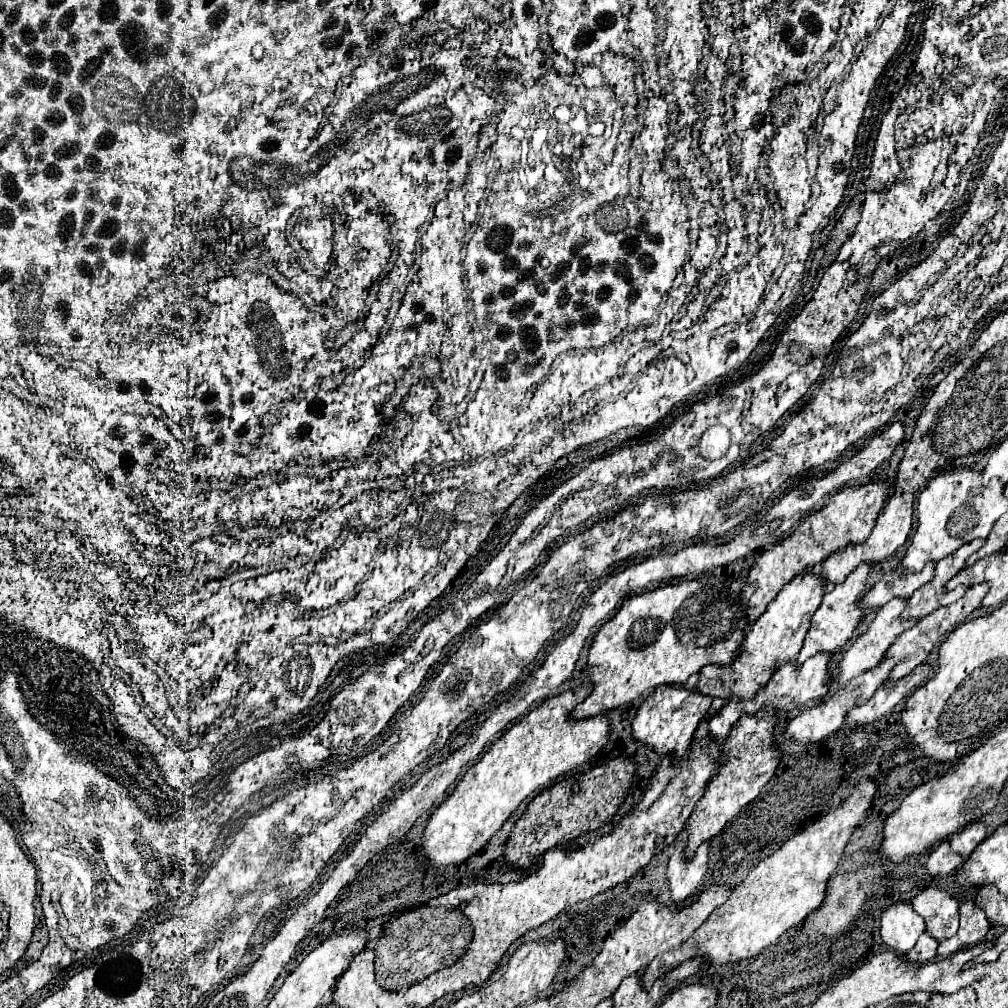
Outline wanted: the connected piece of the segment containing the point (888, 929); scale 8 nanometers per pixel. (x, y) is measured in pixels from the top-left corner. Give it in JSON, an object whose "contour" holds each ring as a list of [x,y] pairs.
{"contour":[[[893,903],[891,907],[887,907],[881,915],[881,939],[887,947],[907,953],[911,951],[911,947],[915,945],[915,941],[919,939],[919,935],[925,931],[925,921],[921,915],[917,915],[911,907],[911,903]]]}

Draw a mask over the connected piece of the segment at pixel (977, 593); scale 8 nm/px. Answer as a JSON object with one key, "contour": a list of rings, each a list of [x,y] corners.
{"contour":[[[979,583],[979,585],[973,585],[963,597],[969,599],[967,603],[971,603],[973,607],[979,609],[979,605],[981,605],[981,601],[983,601],[983,597],[985,597],[987,591],[989,591],[989,585],[987,585],[987,583]]]}

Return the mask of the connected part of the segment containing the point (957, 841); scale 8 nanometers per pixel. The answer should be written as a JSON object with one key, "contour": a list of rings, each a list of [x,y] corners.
{"contour":[[[975,821],[971,825],[967,825],[963,831],[957,831],[955,835],[949,837],[951,849],[963,857],[969,857],[973,853],[973,849],[987,837],[987,829],[981,821]]]}

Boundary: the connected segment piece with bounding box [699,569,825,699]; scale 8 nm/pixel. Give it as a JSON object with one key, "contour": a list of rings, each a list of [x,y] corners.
{"contour":[[[813,569],[797,575],[775,597],[775,601],[769,603],[767,611],[755,621],[755,625],[751,627],[751,631],[747,633],[747,637],[743,641],[739,659],[735,659],[731,665],[705,667],[701,673],[707,673],[707,685],[699,687],[699,689],[703,693],[719,697],[719,699],[753,697],[759,691],[759,687],[765,685],[767,679],[771,679],[775,669],[781,667],[781,663],[797,657],[797,653],[801,651],[805,633],[809,631],[811,617],[817,611],[823,595],[825,595],[825,579],[821,575],[817,575]]]}

